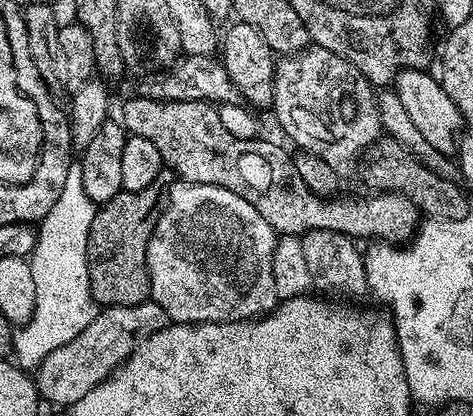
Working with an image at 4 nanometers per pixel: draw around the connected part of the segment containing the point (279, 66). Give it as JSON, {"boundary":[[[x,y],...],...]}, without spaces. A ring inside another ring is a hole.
{"boundary":[[[308,46],[276,63],[273,113],[296,149],[317,154],[329,166],[344,170],[381,135],[377,96],[371,92],[373,85],[345,58],[328,48]]]}

